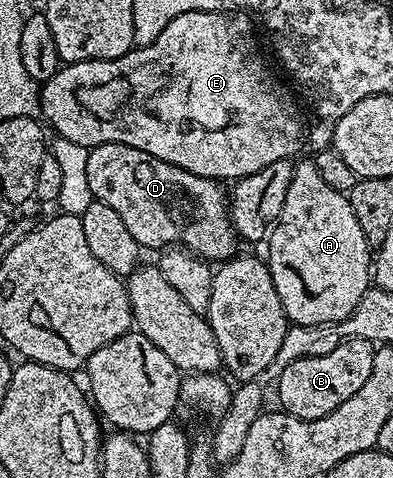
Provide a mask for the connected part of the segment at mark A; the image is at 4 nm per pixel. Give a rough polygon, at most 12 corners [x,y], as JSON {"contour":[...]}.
{"contour":[[295,163],[265,262],[294,325],[372,286],[351,200]]}

